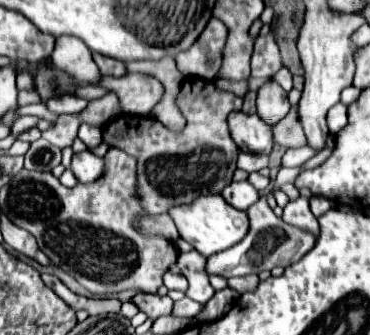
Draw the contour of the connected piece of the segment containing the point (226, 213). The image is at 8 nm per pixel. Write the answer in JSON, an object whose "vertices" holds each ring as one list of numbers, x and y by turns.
{"vertices":[[201,195,197,203,191,203,189,207,175,207,169,211,173,217,179,235,193,245,195,251,199,251,203,257,211,257,219,251,225,251,233,245,237,245,249,231,249,217,245,211,237,211,235,207,229,207,221,195]]}

